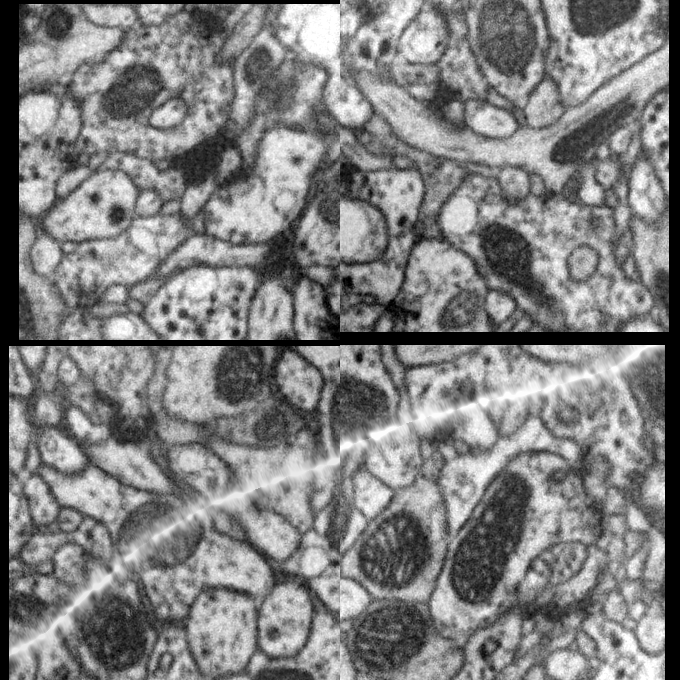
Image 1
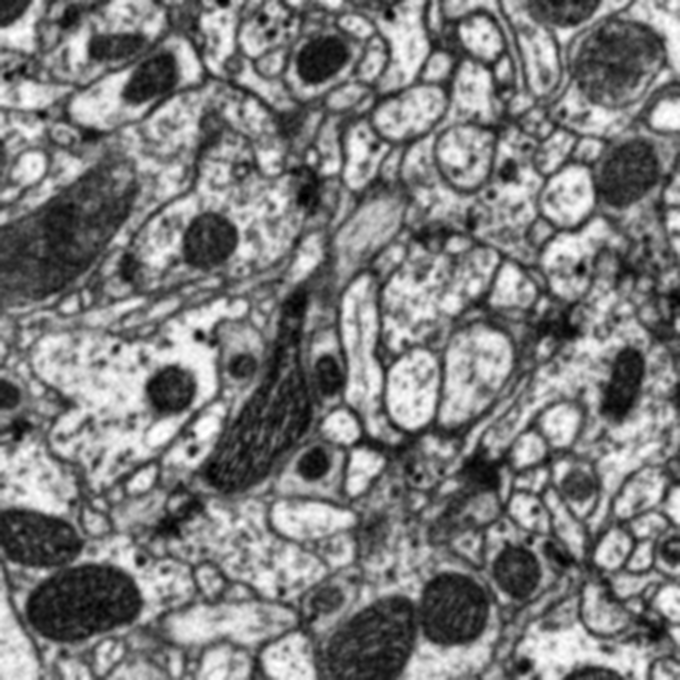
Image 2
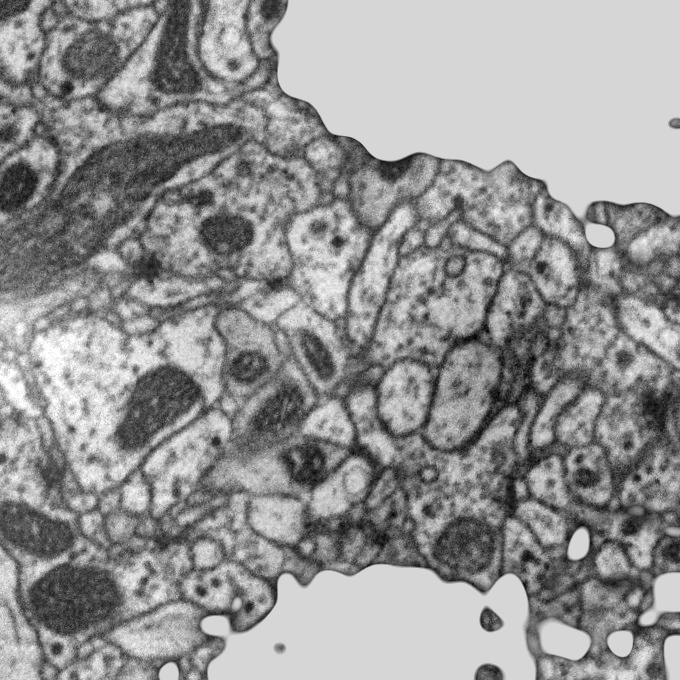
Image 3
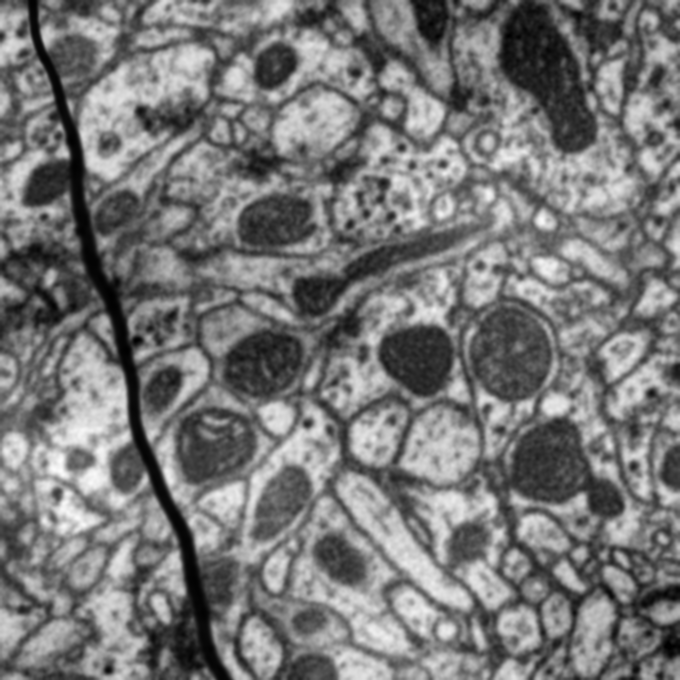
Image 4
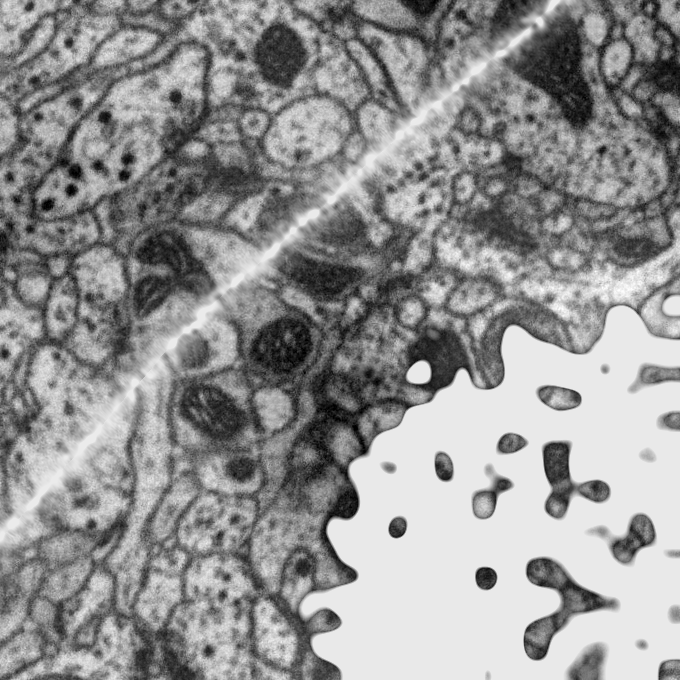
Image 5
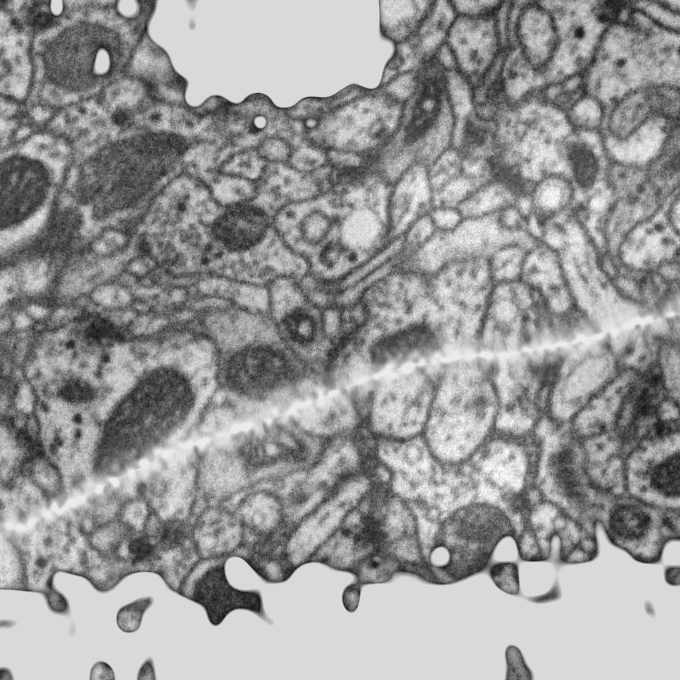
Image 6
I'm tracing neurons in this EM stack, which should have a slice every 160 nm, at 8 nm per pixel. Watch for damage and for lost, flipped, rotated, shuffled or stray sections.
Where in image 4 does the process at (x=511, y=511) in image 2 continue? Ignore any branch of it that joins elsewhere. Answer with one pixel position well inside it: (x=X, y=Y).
(x=570, y=579)

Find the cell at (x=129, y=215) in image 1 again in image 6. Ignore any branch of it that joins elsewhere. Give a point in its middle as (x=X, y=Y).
(x=364, y=126)

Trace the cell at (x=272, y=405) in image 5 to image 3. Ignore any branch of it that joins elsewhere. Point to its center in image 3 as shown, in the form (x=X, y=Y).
(x=332, y=422)

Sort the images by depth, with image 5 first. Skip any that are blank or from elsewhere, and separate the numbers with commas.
5, 4, 1, 6, 3, 2

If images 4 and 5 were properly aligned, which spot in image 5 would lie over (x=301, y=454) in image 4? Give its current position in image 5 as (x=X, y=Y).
(x=320, y=444)

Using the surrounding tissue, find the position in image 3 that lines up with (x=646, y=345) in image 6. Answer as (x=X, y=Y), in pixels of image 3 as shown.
(x=640, y=350)

